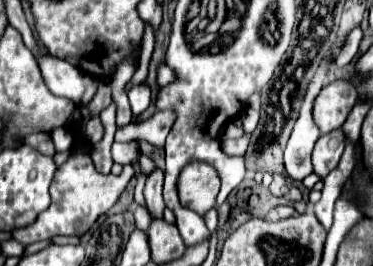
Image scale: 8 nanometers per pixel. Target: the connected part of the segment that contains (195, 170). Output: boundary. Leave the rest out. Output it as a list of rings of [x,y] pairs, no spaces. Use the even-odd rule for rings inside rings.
[[[193,161],[181,171],[177,191],[181,205],[203,217],[211,207],[215,207],[219,175],[211,165]]]

